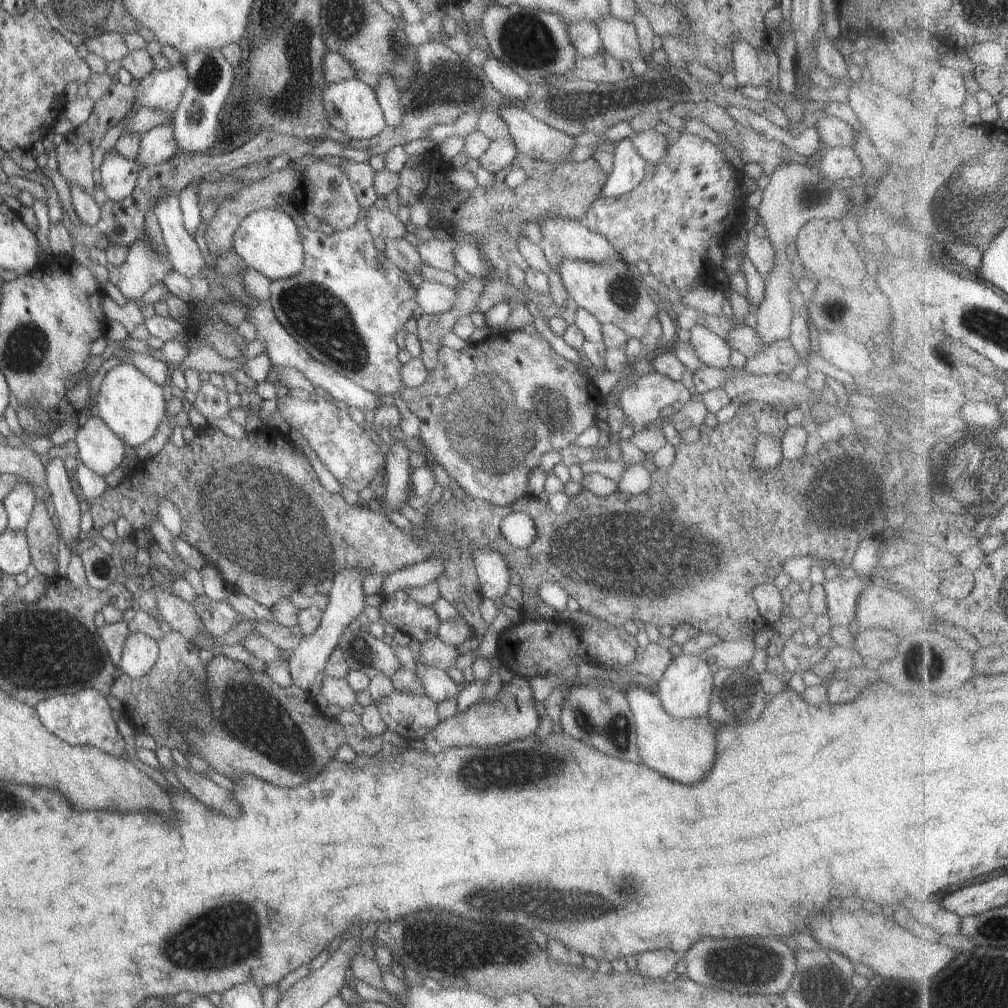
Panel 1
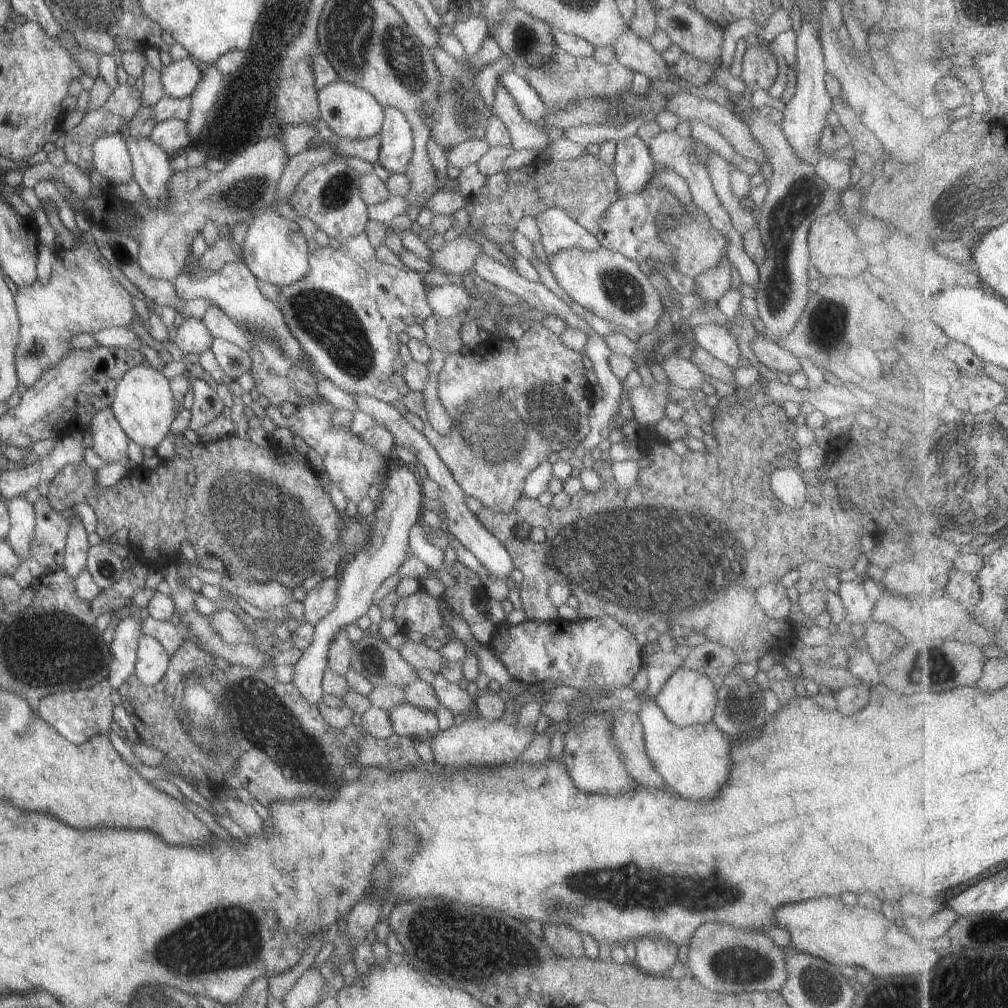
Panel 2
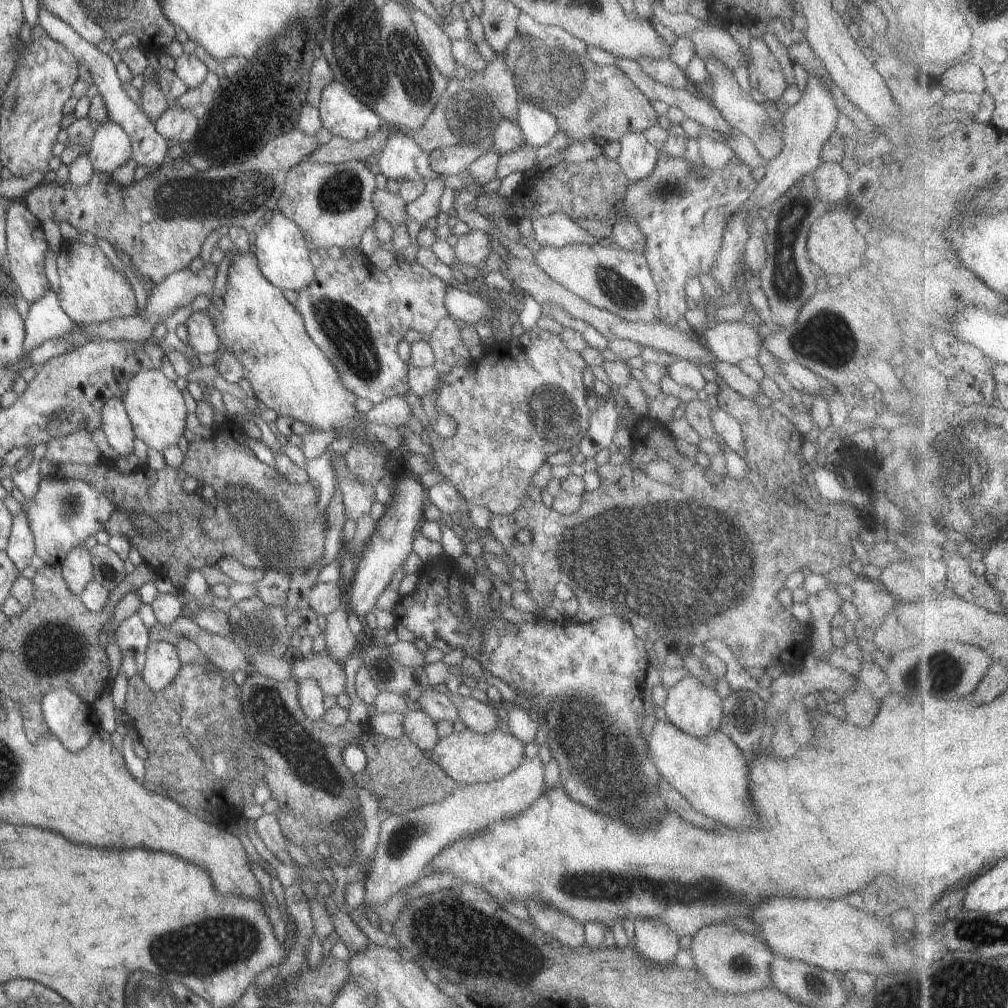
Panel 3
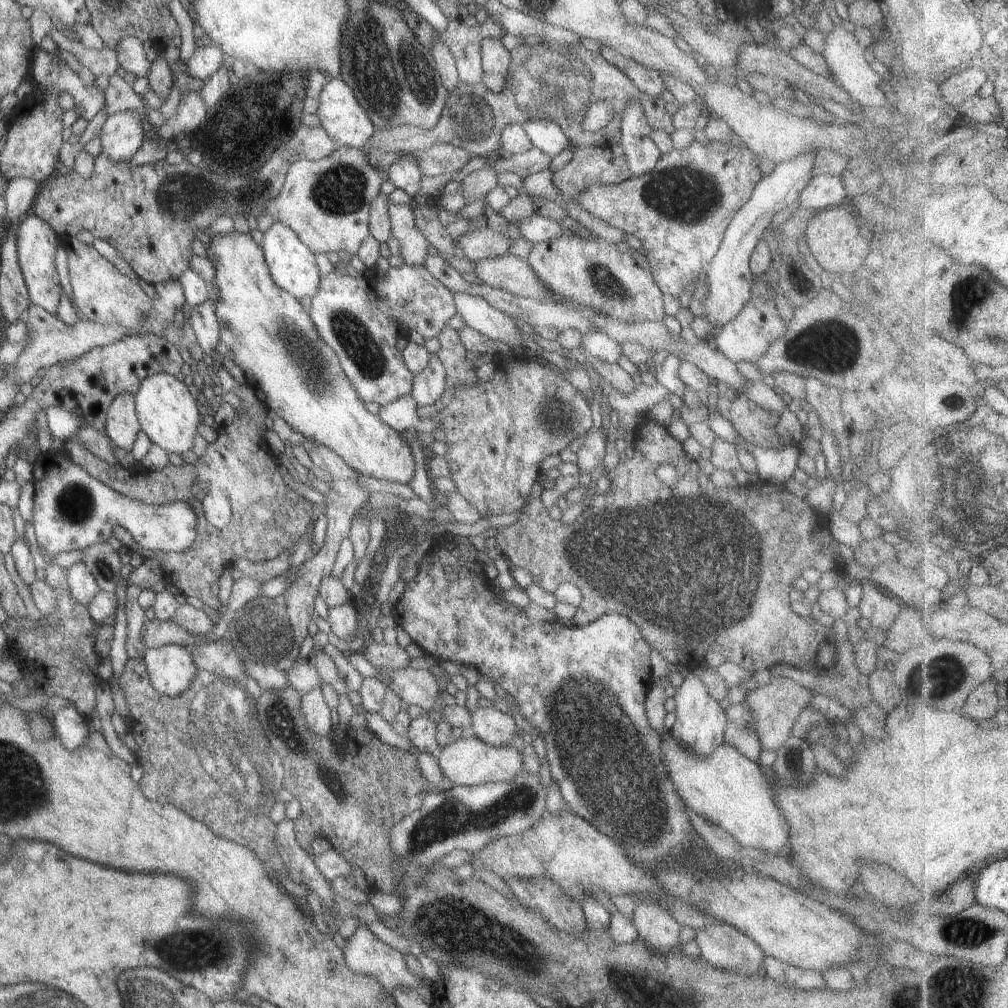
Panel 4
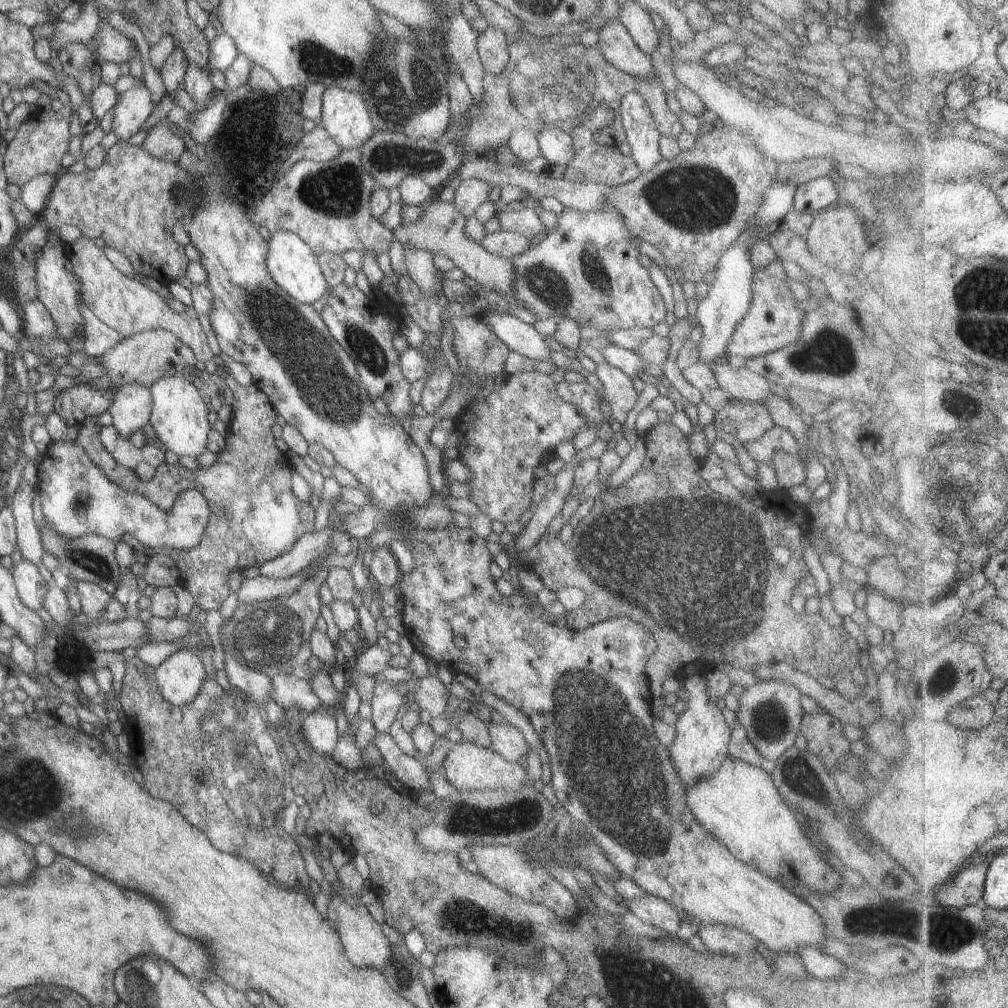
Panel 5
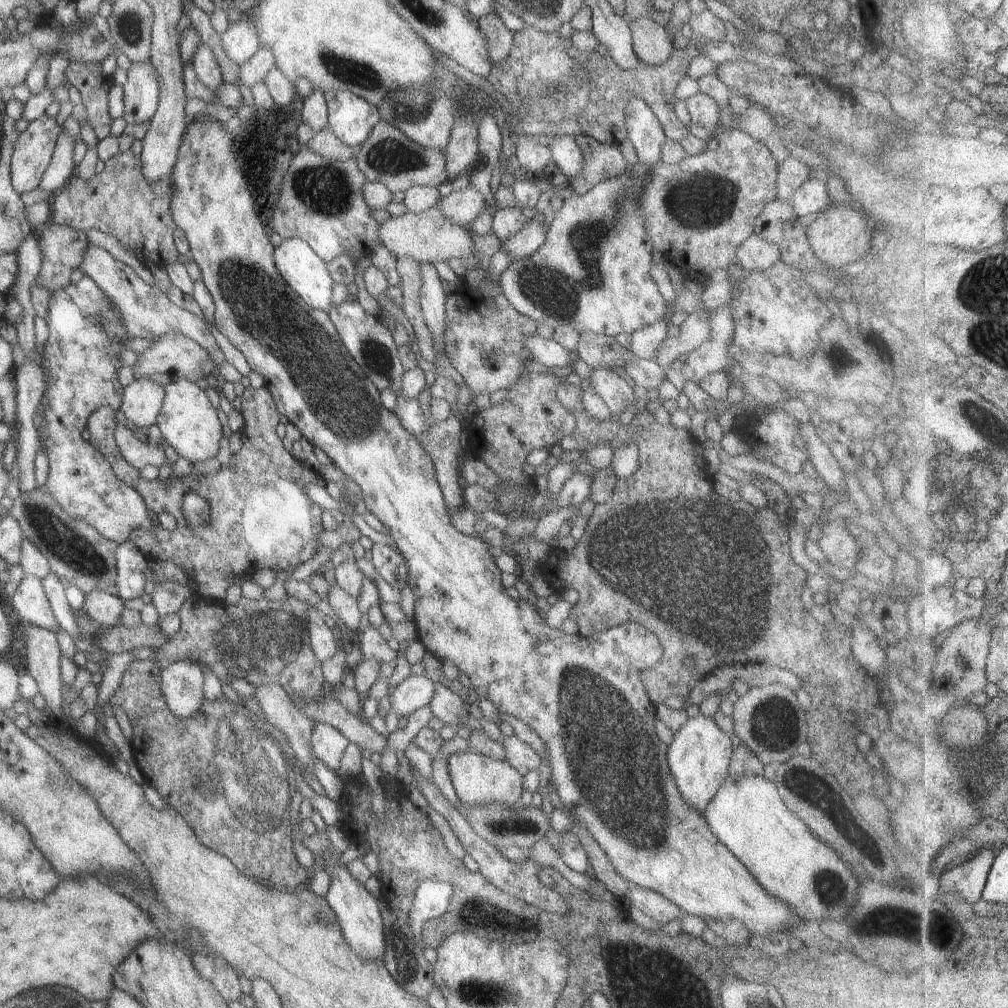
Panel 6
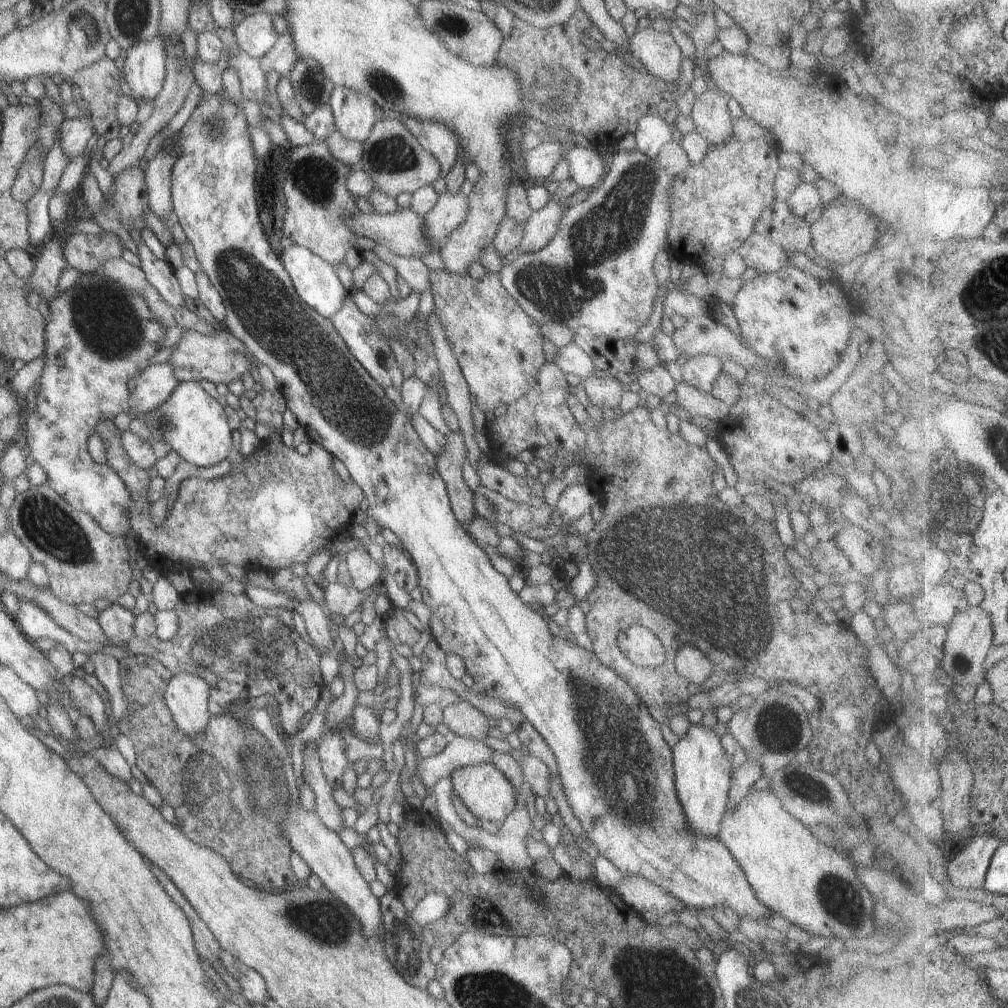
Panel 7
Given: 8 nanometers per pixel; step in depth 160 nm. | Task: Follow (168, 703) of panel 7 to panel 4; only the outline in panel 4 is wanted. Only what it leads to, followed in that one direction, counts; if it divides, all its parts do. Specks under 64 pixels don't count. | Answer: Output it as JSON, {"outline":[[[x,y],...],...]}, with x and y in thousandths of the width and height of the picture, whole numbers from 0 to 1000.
{"outline":[[[168,639],[144,643],[140,656],[150,683],[160,689],[180,688],[193,671],[194,663],[184,642]]]}

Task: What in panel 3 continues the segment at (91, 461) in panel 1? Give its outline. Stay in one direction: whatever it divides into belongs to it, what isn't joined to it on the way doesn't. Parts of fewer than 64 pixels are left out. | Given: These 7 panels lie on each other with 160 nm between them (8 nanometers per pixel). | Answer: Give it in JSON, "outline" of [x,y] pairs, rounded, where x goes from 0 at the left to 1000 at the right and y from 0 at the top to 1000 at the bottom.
{"outline":[[[114,394],[108,395],[99,408],[100,419],[98,425],[101,427],[108,443],[117,453],[131,449],[134,433],[132,433],[120,397]]]}

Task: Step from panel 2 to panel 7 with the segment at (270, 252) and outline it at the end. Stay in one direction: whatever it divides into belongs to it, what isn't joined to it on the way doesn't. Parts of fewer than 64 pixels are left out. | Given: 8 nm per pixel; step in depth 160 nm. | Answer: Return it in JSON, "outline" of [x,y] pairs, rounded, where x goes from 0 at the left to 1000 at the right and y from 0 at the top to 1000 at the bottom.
{"outline":[[[290,242],[283,246],[276,256],[287,273],[290,285],[293,286],[295,294],[310,306],[316,313],[325,316],[331,310],[334,310],[345,294],[340,283],[334,276],[332,265],[315,254],[313,254],[307,247]]]}

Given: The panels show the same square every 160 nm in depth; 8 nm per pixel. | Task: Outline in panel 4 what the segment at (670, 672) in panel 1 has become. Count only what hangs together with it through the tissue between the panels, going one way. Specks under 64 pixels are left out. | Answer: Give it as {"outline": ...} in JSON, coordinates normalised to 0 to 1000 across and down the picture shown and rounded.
{"outline":[[[685,667],[679,671],[674,683],[668,686],[668,696],[670,696],[670,717],[664,728],[676,740],[688,744],[693,750],[703,750],[717,734],[717,722],[720,718],[718,704],[715,704],[713,695],[703,690],[699,681],[691,671]]]}

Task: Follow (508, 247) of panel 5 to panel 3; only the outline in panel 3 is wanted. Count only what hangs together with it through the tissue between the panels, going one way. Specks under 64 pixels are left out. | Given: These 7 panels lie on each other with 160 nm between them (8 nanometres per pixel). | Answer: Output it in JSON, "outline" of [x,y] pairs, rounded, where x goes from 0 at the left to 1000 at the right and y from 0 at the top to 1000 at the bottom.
{"outline":[[[466,228],[463,232],[454,235],[449,244],[450,262],[459,264],[478,265],[480,259],[488,250],[483,229]]]}

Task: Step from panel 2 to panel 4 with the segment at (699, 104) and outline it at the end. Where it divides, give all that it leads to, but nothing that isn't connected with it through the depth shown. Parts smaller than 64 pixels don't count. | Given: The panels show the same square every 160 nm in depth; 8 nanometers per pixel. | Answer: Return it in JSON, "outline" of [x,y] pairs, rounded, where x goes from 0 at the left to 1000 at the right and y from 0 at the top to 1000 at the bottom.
{"outline":[[[596,47],[593,53],[600,62],[610,65],[617,73],[620,73],[626,82],[638,93],[655,96],[659,88],[655,72],[652,69],[637,65],[624,58],[619,58],[608,52],[606,48]]]}

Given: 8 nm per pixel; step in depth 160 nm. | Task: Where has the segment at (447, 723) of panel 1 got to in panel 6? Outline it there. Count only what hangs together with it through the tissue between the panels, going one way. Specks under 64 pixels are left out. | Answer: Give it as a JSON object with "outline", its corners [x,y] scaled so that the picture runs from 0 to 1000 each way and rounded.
{"outline":[[[465,744],[449,746],[442,752],[442,764],[454,797],[458,800],[465,801],[483,796],[508,800],[516,796],[516,789],[519,785],[518,769],[505,760],[501,754],[492,754]]]}

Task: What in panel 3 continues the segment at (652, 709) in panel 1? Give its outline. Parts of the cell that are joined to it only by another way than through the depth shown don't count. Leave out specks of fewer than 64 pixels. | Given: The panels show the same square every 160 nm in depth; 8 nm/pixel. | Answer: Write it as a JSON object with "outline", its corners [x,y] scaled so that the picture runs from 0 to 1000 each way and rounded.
{"outline":[[[650,714],[646,726],[641,731],[642,752],[648,758],[653,770],[664,778],[685,800],[688,806],[717,817],[721,821],[745,821],[751,812],[749,804],[745,808],[743,788],[741,788],[741,750],[731,743],[723,732],[720,732],[712,724],[701,726],[701,730],[692,732],[684,730],[668,721],[663,715]]]}

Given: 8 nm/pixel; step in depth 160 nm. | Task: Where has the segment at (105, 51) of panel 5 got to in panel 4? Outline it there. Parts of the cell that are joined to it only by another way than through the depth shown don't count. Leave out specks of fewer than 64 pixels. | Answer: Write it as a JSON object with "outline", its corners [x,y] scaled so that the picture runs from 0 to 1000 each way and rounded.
{"outline":[[[124,36],[114,44],[114,54],[116,63],[125,71],[129,71],[134,76],[142,76],[150,65],[150,62],[145,58],[141,48],[141,43],[132,38]]]}

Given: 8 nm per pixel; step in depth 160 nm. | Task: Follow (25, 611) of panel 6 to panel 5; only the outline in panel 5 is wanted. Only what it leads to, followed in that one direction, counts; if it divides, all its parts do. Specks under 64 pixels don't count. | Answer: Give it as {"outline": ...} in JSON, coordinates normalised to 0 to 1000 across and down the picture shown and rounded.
{"outline":[[[21,555],[10,563],[10,567],[21,599],[35,607],[37,603],[42,603],[47,579],[44,578],[38,569],[37,562]]]}

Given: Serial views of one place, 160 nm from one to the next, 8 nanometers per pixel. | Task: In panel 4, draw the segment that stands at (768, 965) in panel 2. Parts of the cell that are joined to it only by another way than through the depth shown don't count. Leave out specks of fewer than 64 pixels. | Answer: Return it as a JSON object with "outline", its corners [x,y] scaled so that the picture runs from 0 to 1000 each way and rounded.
{"outline":[[[703,917],[690,923],[693,950],[703,958],[735,968],[755,965],[757,944],[738,925],[719,917]]]}

